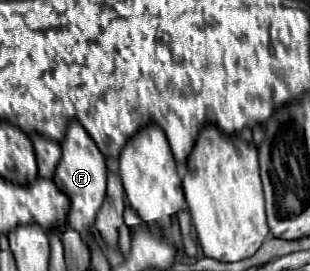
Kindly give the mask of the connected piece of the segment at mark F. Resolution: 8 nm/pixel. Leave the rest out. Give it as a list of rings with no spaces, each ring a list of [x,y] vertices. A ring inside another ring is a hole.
[[[70,121],[66,139],[60,143],[62,145],[62,159],[58,163],[54,183],[60,187],[62,193],[70,197],[70,213],[68,213],[68,225],[76,231],[86,231],[92,223],[94,217],[104,201],[106,195],[106,157],[100,153],[96,147],[94,139],[78,125],[78,121]]]

